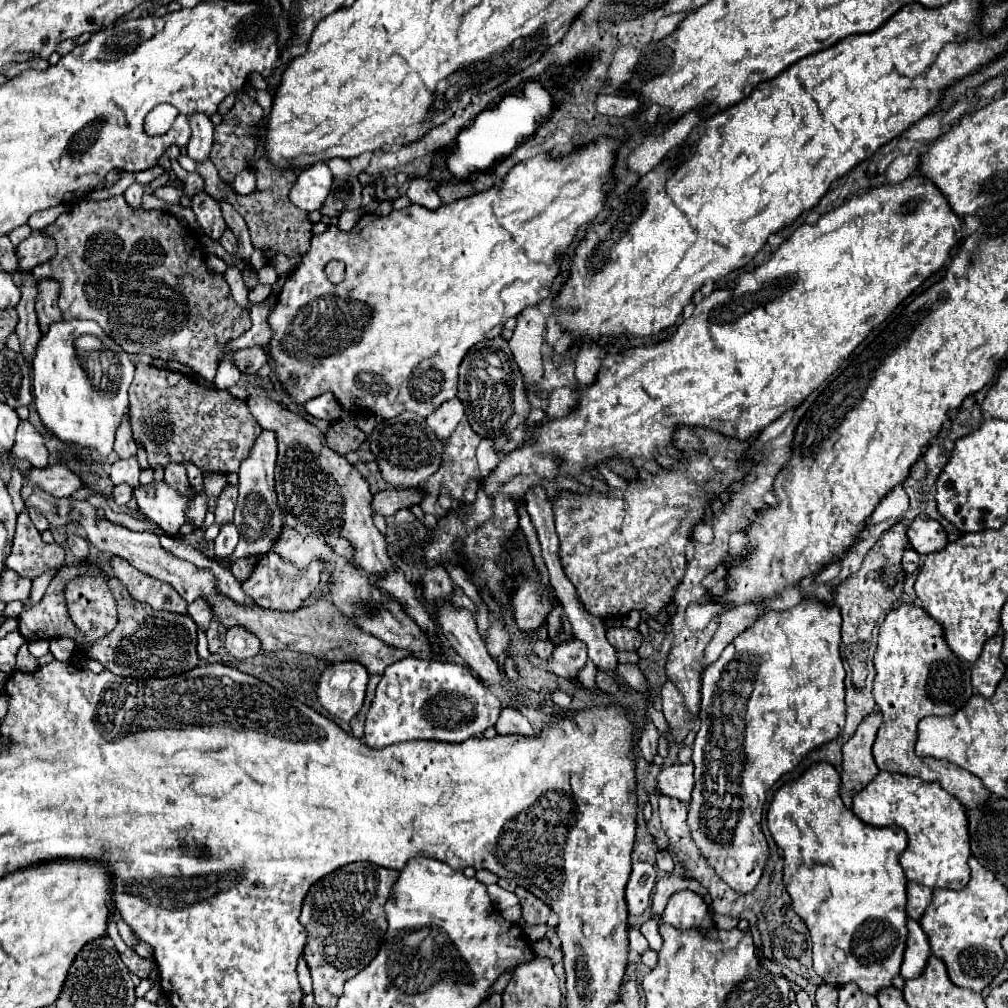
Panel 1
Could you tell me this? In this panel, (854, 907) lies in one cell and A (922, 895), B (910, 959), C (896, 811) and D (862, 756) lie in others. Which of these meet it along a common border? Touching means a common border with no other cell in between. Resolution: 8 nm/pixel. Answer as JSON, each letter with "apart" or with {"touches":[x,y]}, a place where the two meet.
{"A":{"touches":[906,900]},"B":{"touches":[905,946]},"C":{"touches":[888,826]},"D":{"touches":[840,794]}}

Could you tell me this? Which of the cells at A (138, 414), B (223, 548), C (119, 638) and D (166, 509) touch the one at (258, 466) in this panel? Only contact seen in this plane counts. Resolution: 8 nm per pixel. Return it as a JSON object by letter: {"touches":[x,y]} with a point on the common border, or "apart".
{"A":{"touches":[250,450]},"B":{"touches":[238,535]},"C":"apart","D":"apart"}

